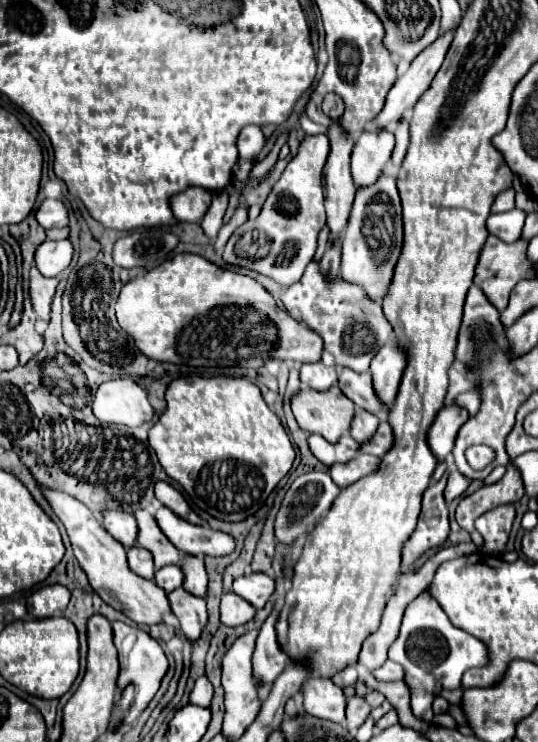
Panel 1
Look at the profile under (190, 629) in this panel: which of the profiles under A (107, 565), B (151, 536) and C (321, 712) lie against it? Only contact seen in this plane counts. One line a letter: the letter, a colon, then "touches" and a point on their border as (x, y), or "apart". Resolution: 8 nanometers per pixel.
A: touches (168, 601)
B: apart
C: apart

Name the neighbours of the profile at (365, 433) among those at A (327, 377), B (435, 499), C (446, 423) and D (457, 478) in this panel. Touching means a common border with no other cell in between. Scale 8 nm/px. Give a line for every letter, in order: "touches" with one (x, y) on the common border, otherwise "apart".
A: apart
B: apart
C: apart
D: apart

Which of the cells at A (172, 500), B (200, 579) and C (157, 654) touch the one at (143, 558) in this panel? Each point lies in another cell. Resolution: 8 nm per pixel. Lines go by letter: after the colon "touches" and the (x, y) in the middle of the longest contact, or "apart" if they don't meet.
A: apart
B: apart
C: apart

